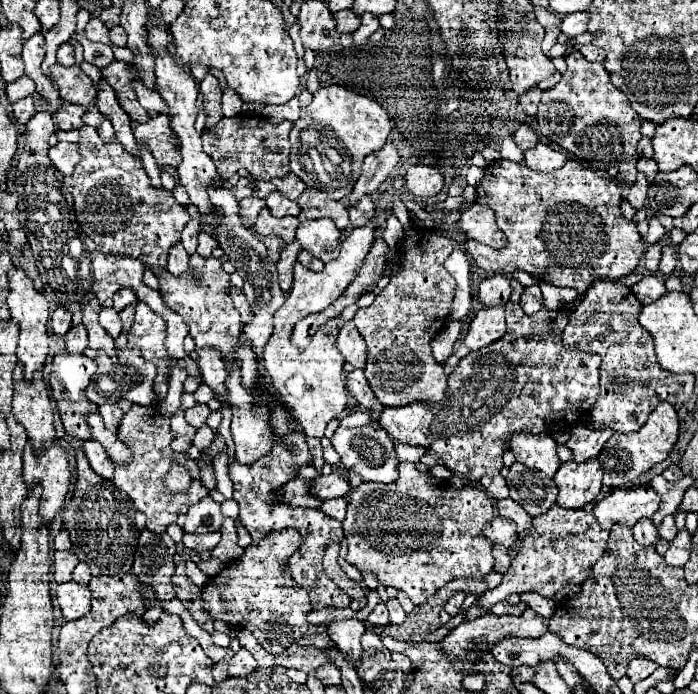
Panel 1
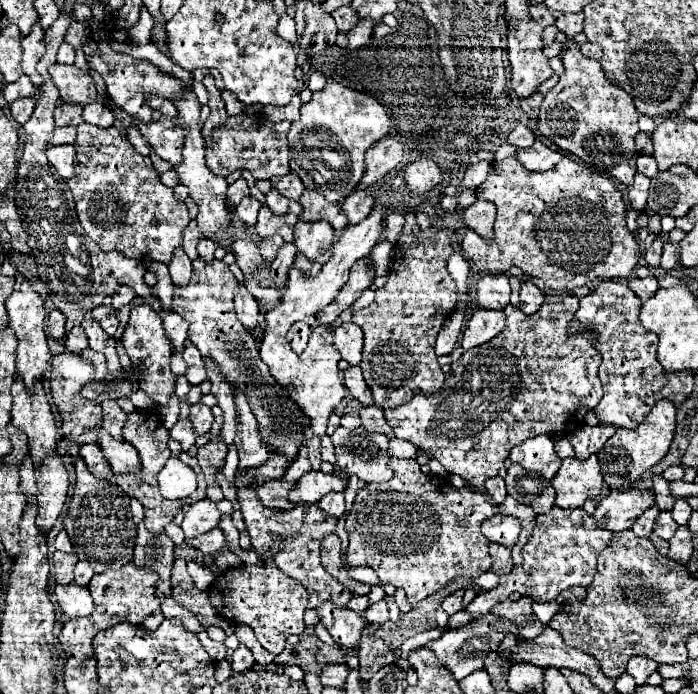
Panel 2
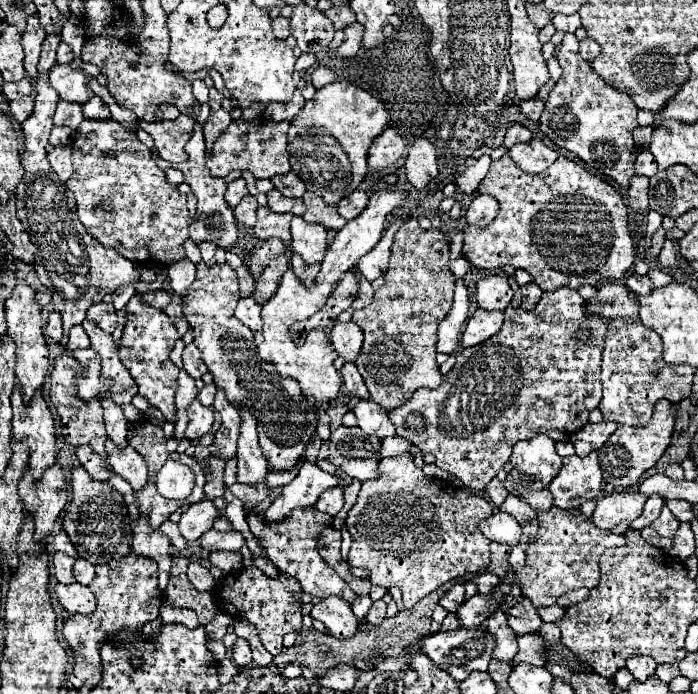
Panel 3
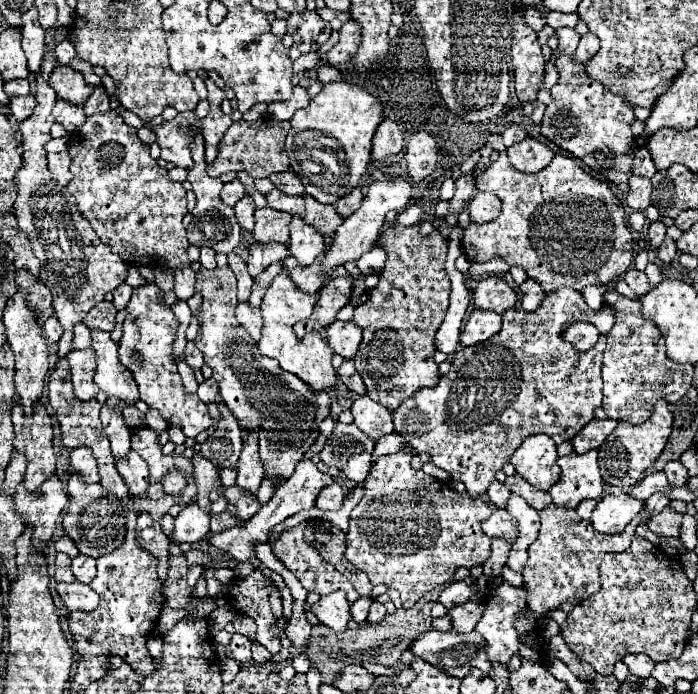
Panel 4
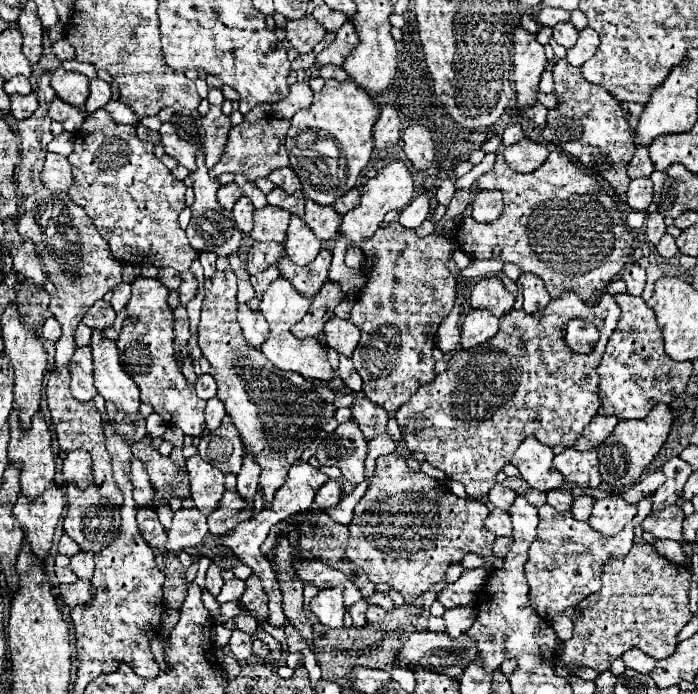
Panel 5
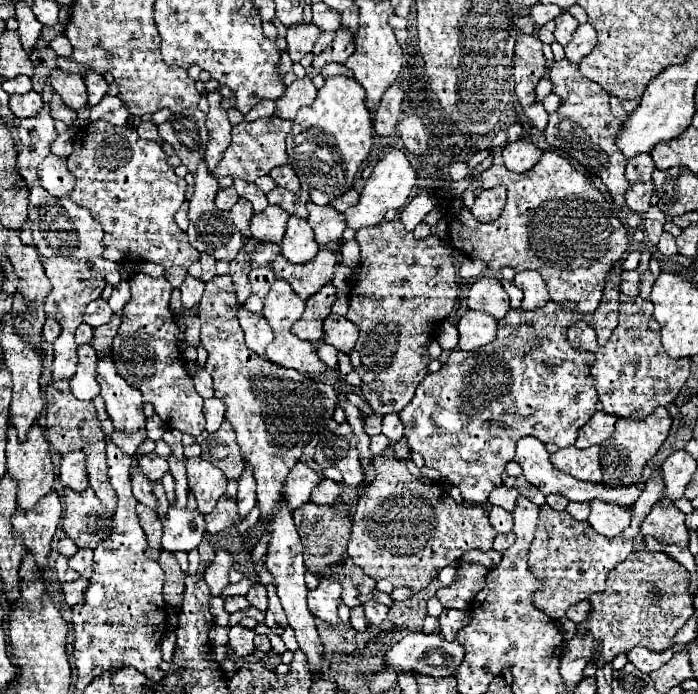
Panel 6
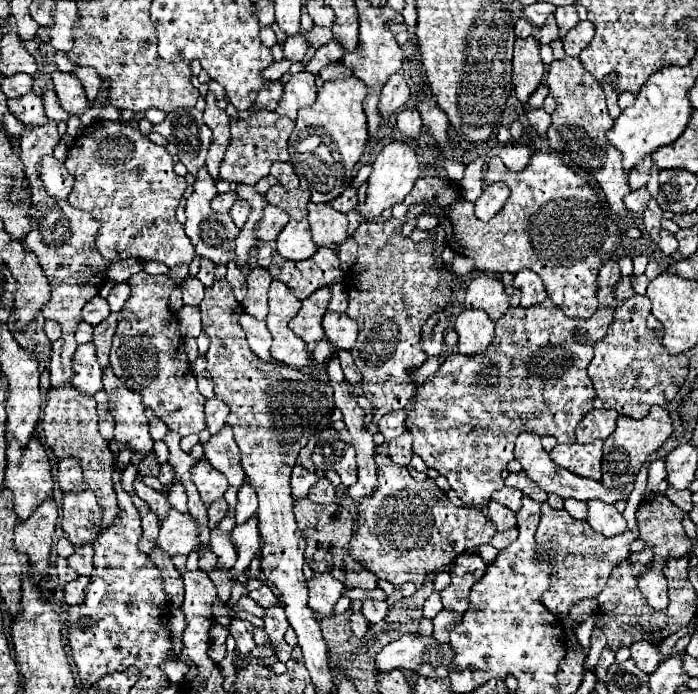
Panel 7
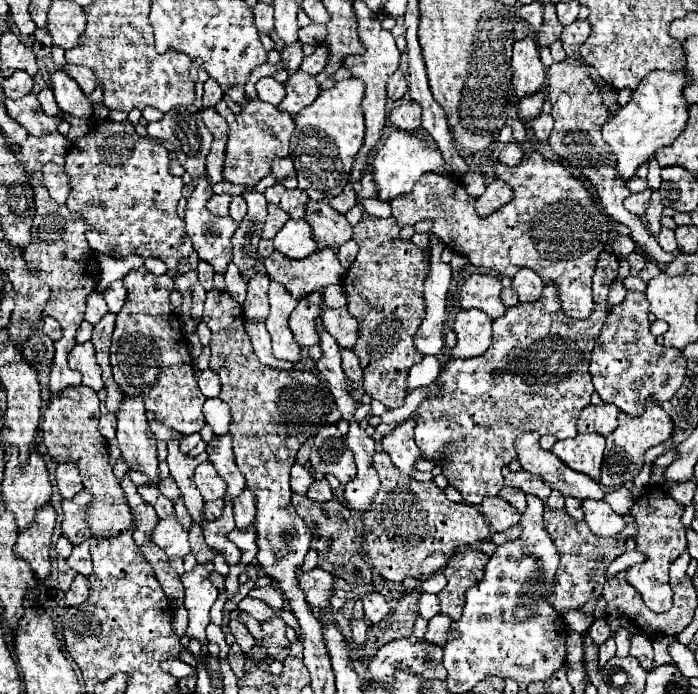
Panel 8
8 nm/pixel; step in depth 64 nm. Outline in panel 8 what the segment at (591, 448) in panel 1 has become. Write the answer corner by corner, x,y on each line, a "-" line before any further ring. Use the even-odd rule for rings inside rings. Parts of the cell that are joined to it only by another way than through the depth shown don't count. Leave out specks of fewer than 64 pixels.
590,404
580,412
578,418
578,432
596,432
596,434
610,434
618,426
618,408
614,404

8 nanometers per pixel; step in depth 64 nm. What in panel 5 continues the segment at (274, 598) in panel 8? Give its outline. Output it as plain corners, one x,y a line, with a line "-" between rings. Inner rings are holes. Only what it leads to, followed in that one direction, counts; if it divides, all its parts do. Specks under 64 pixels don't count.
252,574
248,580
246,580
246,592
244,596
240,598
240,602
244,604
244,608
248,610
254,610
258,614
260,620
266,620
268,618
268,596
260,584
260,578
256,574

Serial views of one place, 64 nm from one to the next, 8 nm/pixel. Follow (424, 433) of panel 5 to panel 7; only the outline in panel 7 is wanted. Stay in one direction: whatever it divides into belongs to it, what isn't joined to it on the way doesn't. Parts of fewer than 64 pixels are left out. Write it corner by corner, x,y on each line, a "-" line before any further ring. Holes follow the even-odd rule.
614,258
606,260
598,272
598,310
588,320
576,320
564,316
564,312
546,298
544,304
532,308
510,308
496,322
496,336
490,346
478,356
448,356
440,370
428,378
416,396
416,406
408,412
406,428
414,436
414,452
426,462
428,468
436,468
448,478
450,488
466,506
484,506
496,490
504,486
502,470
510,460
514,460
514,440
520,432
536,432
538,436
554,436
560,444
572,444
574,430
582,416
590,412
592,400
596,396
592,380
586,368
594,356
594,342
598,342
608,324
612,322
612,312
618,306
612,298
612,288
620,280
618,262
-
584,336
584,340
576,340

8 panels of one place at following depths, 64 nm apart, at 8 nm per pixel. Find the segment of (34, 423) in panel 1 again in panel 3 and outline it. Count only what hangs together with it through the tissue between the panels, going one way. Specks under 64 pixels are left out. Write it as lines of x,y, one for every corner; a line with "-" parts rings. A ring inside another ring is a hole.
22,390
12,392
12,430
16,442
26,442
30,448
28,470
34,476
46,472
52,464
56,464
56,432
54,432
54,418
42,398
40,392
30,400
30,406
24,406

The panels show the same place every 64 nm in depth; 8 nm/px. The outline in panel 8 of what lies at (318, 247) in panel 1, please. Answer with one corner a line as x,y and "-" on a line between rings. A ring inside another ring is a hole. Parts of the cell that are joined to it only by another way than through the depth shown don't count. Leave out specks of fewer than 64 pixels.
290,218
272,242
280,254
284,254
288,258
296,258
296,260
306,258
318,250
318,244
316,244
316,240
312,240
312,232
304,218
300,218
300,220

